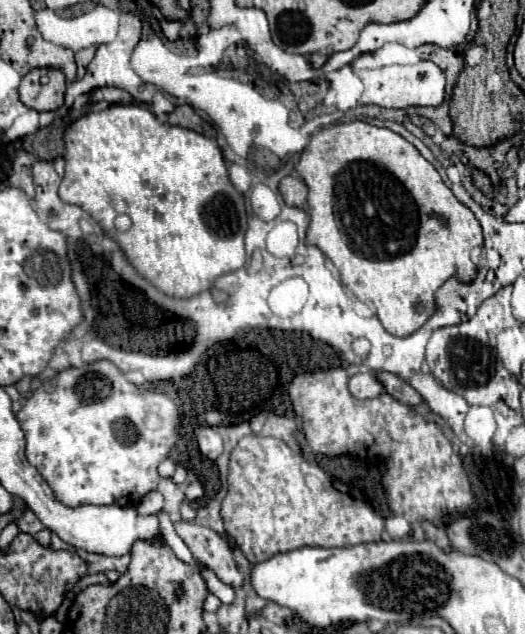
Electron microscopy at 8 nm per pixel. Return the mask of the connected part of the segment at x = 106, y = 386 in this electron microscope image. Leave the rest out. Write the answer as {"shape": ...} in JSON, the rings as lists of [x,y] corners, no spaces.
{"shape":[[[99,360],[81,368],[61,370],[57,376],[43,382],[17,412],[17,422],[25,432],[25,454],[29,464],[39,470],[59,502],[65,506],[137,506],[161,480],[157,466],[177,442],[179,412],[169,396],[137,388],[113,362]]]}

